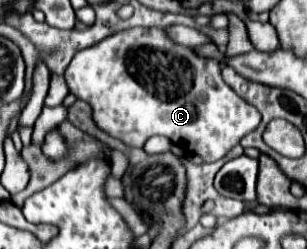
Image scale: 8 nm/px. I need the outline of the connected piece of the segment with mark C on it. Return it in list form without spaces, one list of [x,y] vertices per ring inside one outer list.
[[[127,28],[107,36],[105,40],[75,54],[65,70],[65,80],[71,94],[89,102],[95,124],[129,146],[143,146],[147,138],[159,134],[167,136],[173,144],[183,146],[187,152],[199,154],[205,162],[215,162],[261,122],[261,114],[239,98],[229,84],[225,84],[219,60],[199,56],[189,46],[177,44],[163,28]]]

